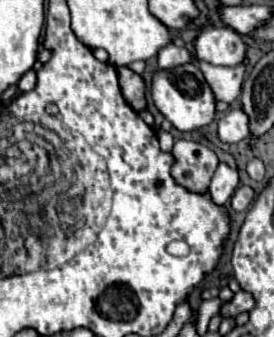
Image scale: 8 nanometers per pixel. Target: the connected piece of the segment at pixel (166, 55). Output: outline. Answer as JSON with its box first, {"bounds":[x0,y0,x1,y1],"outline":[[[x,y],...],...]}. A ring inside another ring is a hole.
{"bounds":[158,44,190,70],"outline":[[[168,44],[166,48],[162,48],[158,52],[158,68],[172,70],[172,68],[186,64],[186,62],[190,62],[190,54],[186,48],[178,48],[174,44]]]}

